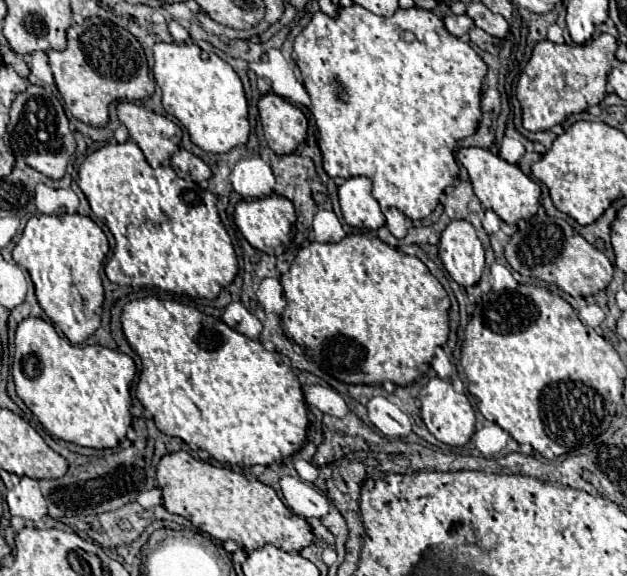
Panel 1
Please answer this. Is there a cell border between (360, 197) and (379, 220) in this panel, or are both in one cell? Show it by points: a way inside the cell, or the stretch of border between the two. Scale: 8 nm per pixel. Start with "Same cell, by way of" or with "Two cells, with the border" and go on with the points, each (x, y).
Same cell, by way of (375, 212)

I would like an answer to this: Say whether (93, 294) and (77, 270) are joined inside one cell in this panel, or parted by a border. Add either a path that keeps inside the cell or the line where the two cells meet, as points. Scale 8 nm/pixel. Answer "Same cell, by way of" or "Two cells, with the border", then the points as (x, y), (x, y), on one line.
Same cell, by way of (88, 278)

